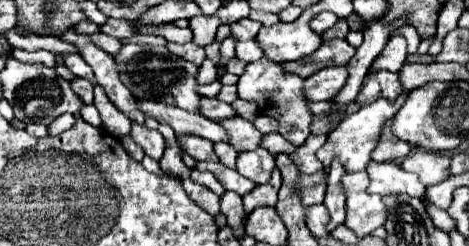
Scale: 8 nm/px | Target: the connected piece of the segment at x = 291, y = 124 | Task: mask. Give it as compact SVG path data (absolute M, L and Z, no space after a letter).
M260 58L256 62L246 64L244 74L238 78L238 96L246 100L254 100L260 106L262 114L268 114L272 118L278 118L280 128L278 132L290 140L294 146L302 146L306 138L310 136L310 124L312 124L312 110L308 106L308 98L304 96L304 78L296 74L284 74L280 64Z

